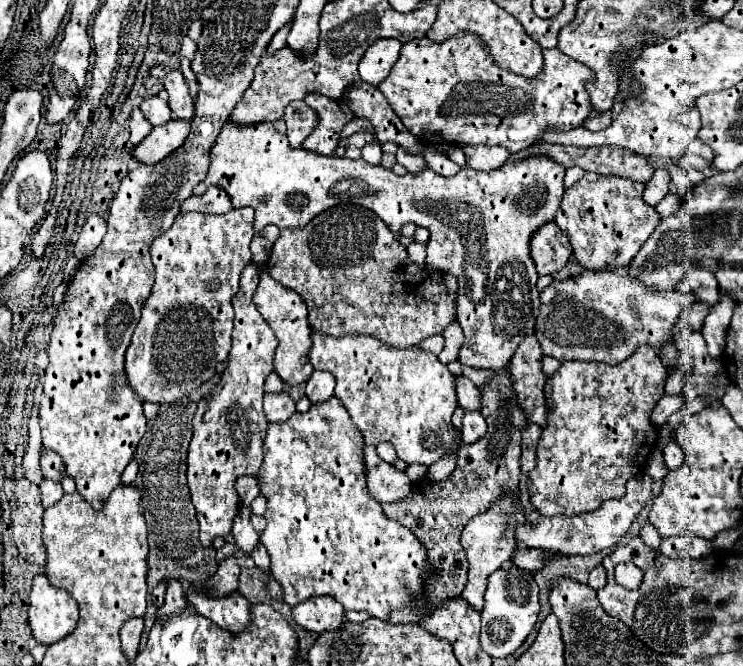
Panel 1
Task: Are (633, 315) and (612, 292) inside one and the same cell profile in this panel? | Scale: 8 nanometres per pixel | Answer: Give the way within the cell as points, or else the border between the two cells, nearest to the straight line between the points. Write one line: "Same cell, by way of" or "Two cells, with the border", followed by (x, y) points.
Same cell, by way of (624, 304)

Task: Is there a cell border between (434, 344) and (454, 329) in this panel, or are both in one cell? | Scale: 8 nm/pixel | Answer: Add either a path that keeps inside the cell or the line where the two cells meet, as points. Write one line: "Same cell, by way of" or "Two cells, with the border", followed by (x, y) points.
Two cells, with the border (438, 356), (439, 354), (441, 354), (446, 344), (442, 334)

